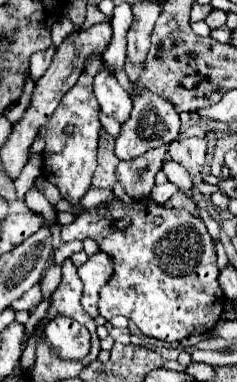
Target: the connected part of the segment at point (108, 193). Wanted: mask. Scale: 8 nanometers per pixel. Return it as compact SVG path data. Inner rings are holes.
M91 185L85 196L81 199L81 205L89 209L109 200L118 200L118 198L111 190L100 189Z

